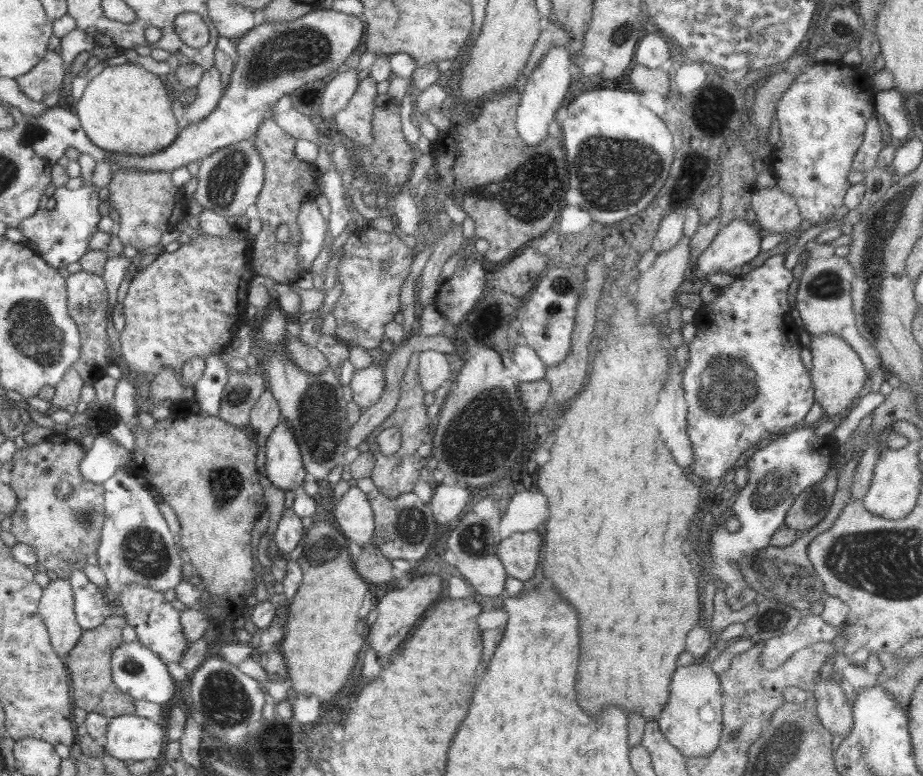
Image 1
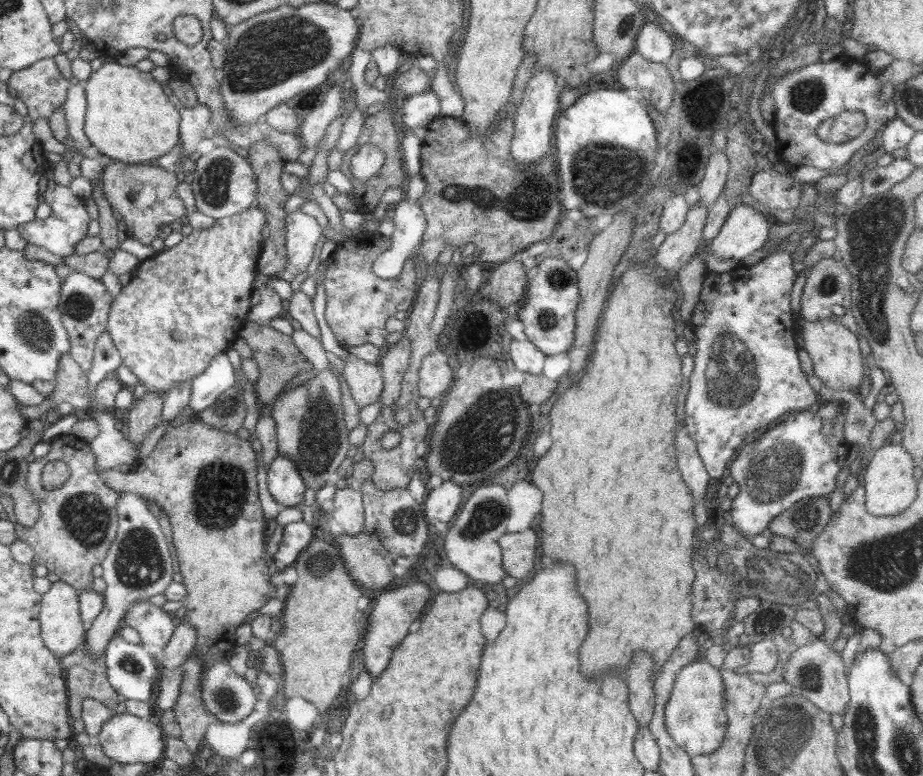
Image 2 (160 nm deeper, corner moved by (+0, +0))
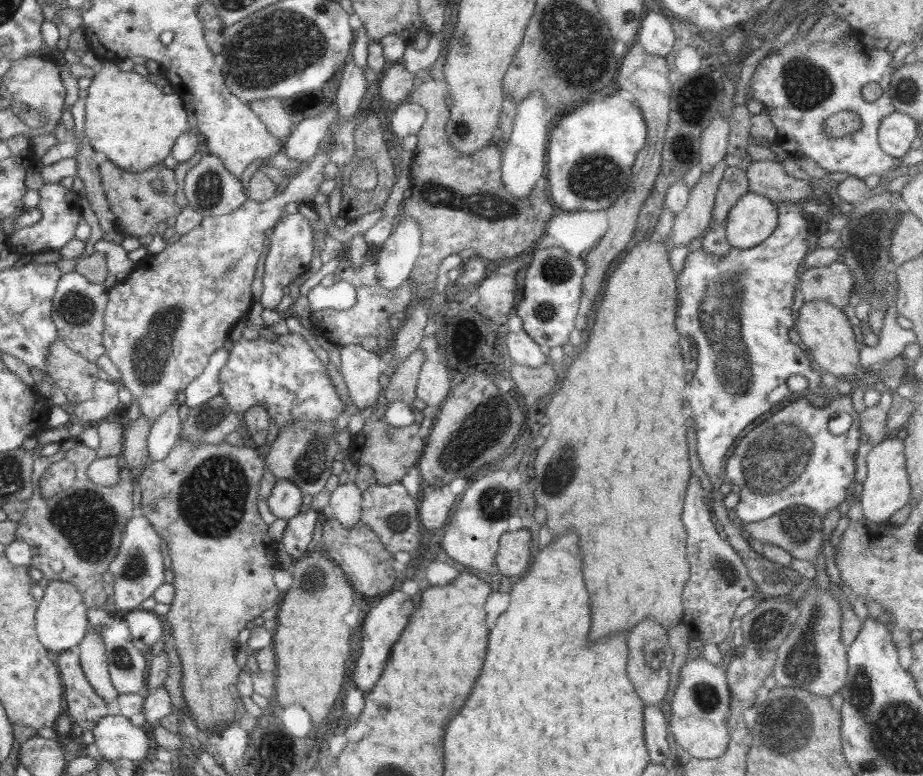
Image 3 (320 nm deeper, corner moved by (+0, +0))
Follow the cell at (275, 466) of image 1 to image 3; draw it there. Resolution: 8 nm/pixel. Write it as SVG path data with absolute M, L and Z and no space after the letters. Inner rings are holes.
M277 480L266 502L276 518L288 520L300 513L303 492L289 480Z

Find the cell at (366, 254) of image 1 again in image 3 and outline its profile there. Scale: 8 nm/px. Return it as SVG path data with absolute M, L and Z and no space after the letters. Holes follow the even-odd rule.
M378 246L369 247L361 266L354 268L349 255L343 252L340 255L342 259L340 263L338 263L336 271L322 278L322 286L334 286L334 284L344 281L352 284L352 286L356 288L357 299L352 308L348 310L322 309L324 318L328 320L328 324L338 324L338 326L334 326L334 328L332 328L332 326L330 326L330 328L327 328L327 326L324 327L324 330L332 332L332 334L328 334L328 340L335 345L360 345L362 339L366 336L374 336L374 338L382 336L382 338L386 338L386 340L391 343L395 331L390 327L388 319L395 312L406 312L408 304L412 302L412 289L408 286L407 281L406 284L397 290L390 291L382 288L376 275L376 260L378 255Z

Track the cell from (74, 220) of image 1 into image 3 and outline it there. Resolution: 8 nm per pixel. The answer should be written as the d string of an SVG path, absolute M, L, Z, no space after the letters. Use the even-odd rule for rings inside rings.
M45 183L40 190L40 203L37 208L42 211L42 219L32 226L26 226L17 230L8 242L8 247L20 253L21 256L34 254L40 251L60 250L69 240L74 239L76 225L83 218L80 204L72 195L72 190L62 187L59 183Z

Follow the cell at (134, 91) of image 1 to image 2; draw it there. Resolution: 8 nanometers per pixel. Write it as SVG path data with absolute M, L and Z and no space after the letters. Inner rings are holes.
M116 60L106 61L94 71L85 82L87 111L85 114L84 133L102 155L127 164L149 164L180 144L179 124L181 114L168 100L161 84L147 70L137 66L123 66Z

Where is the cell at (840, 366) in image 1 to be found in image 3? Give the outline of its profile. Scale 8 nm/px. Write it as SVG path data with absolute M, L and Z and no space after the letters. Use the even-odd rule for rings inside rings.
M822 299L805 301L799 310L794 328L799 333L802 342L810 349L808 353L810 359L836 378L837 376L853 378L856 370L862 365L854 330L842 310L833 304Z

